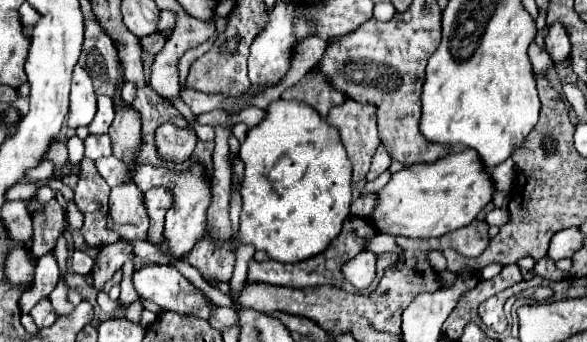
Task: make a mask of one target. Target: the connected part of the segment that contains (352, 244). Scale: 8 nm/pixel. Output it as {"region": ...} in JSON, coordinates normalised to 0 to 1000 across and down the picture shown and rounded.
{"region":[[[595,635],[584,658],[584,675],[581,687],[560,716],[557,734],[537,746],[537,751],[526,751],[520,763],[509,763],[509,769],[475,769],[475,763],[465,763],[465,757],[455,757],[455,763],[434,763],[428,757],[424,763],[424,792],[421,792],[421,822],[428,827],[458,827],[458,833],[475,833],[475,839],[530,839],[530,833],[571,833],[571,839],[581,839],[595,857],[605,857],[608,845],[584,810],[581,798],[581,781],[588,763],[601,757],[608,740],[618,734],[618,716],[639,693],[642,675],[635,664],[632,646],[625,640],[612,640],[612,635]]]}

